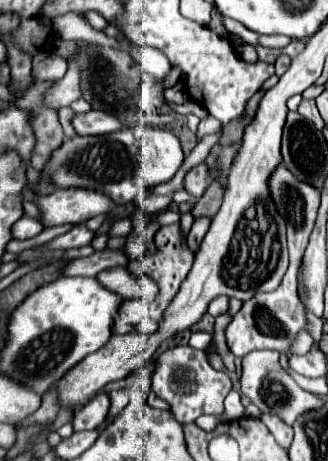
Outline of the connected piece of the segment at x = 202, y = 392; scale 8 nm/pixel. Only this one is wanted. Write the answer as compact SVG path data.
M174 346L158 356L158 366L152 374L152 390L158 398L168 402L174 418L186 424L202 414L220 416L224 412L224 398L232 390L232 382L224 372L218 372L208 364L206 352L190 346Z

